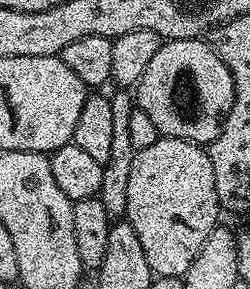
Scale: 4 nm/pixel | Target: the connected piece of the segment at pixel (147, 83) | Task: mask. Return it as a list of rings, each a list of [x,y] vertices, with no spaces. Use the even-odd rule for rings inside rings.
[[[171,38],[152,56],[136,87],[136,106],[156,124],[159,135],[209,144],[222,131],[222,119],[234,101],[232,72],[202,38]]]

